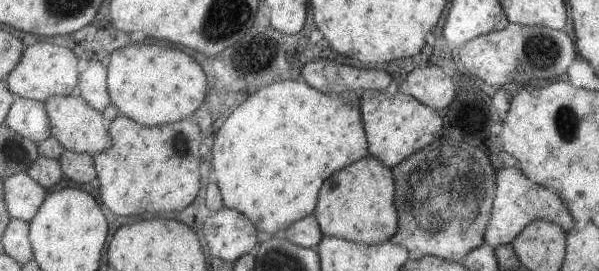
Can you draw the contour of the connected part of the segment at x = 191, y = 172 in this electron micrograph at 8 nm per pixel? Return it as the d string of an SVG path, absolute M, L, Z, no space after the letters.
M122 114L109 123L110 134L114 144L100 154L94 156L100 195L102 202L119 215L139 216L143 213L169 213L184 210L196 201L203 187L201 167L203 157L201 147L204 143L202 127L194 118L165 124L162 126L146 126L137 123L128 115Z

